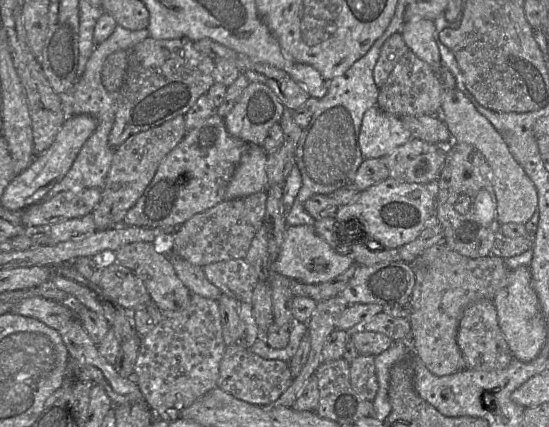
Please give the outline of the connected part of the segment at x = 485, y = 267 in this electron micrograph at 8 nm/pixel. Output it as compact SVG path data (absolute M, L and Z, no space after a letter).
M444 242L433 245L421 254L410 297L411 348L432 374L445 376L466 369L457 344L463 311L478 300L492 300L507 283L509 272L504 258L491 254L469 258L450 249Z

